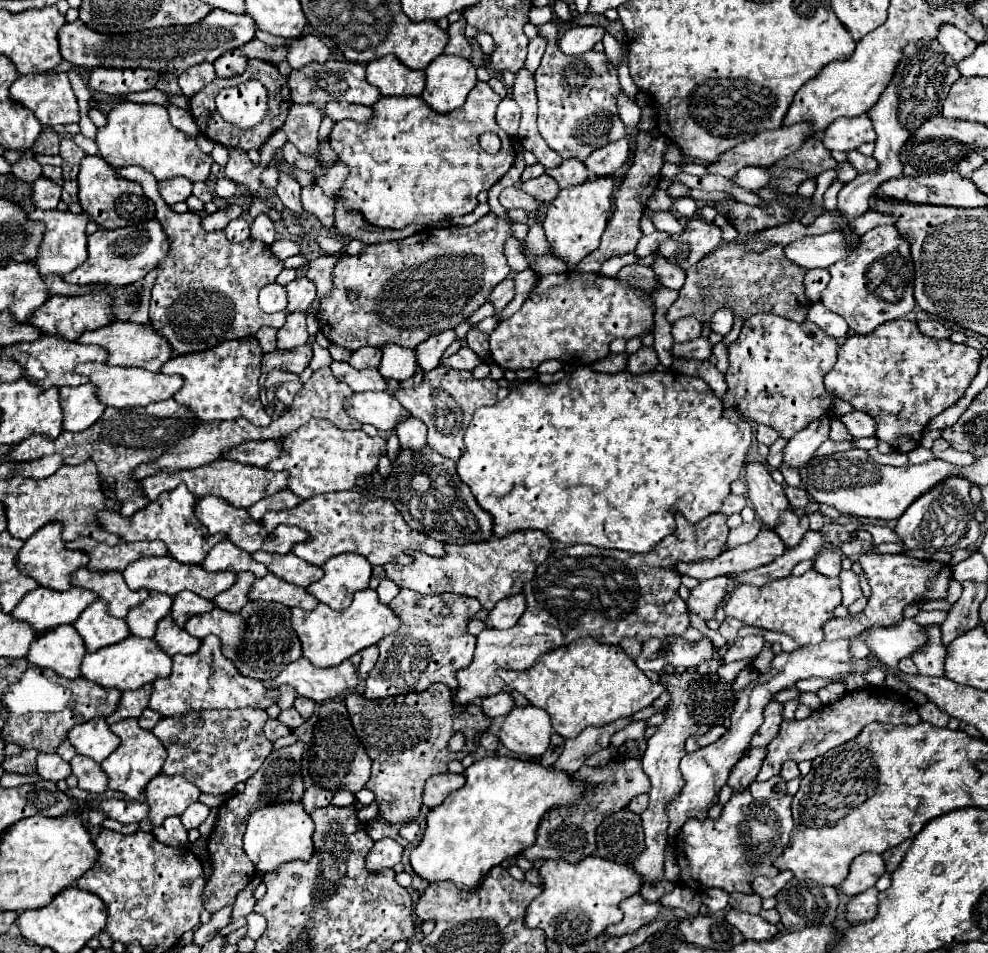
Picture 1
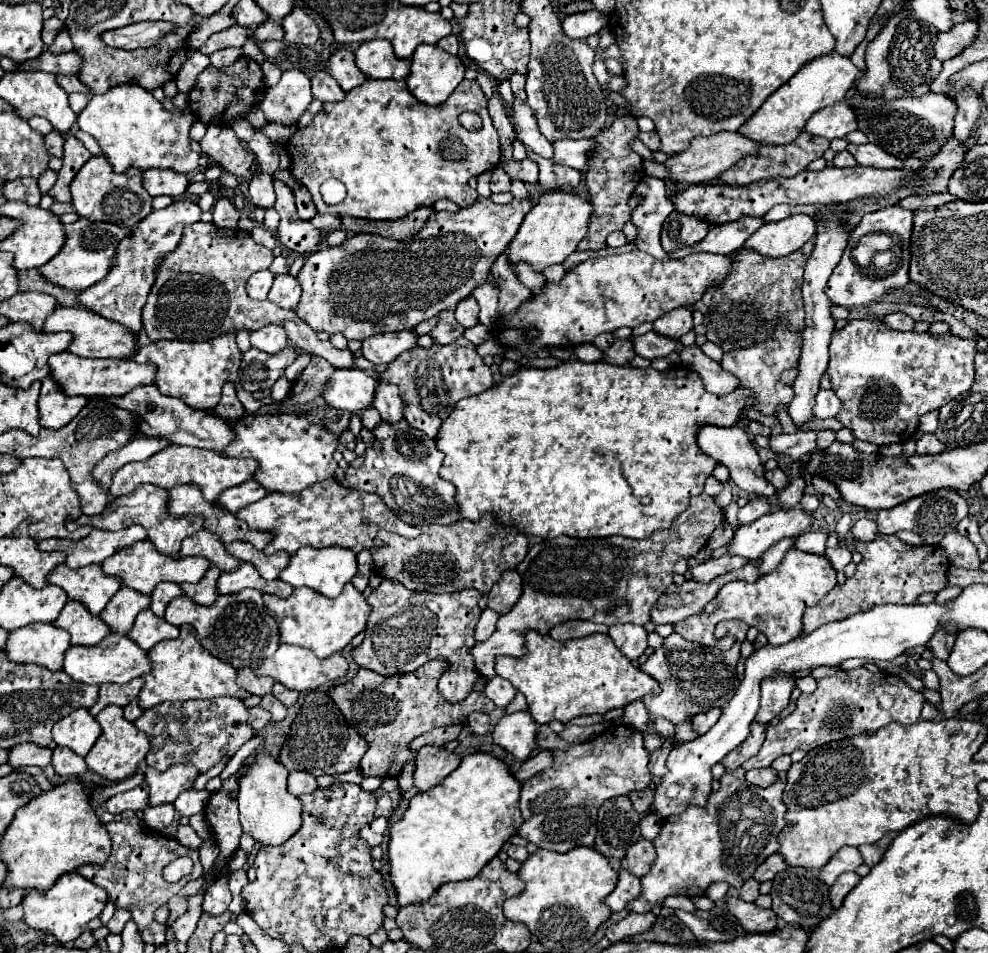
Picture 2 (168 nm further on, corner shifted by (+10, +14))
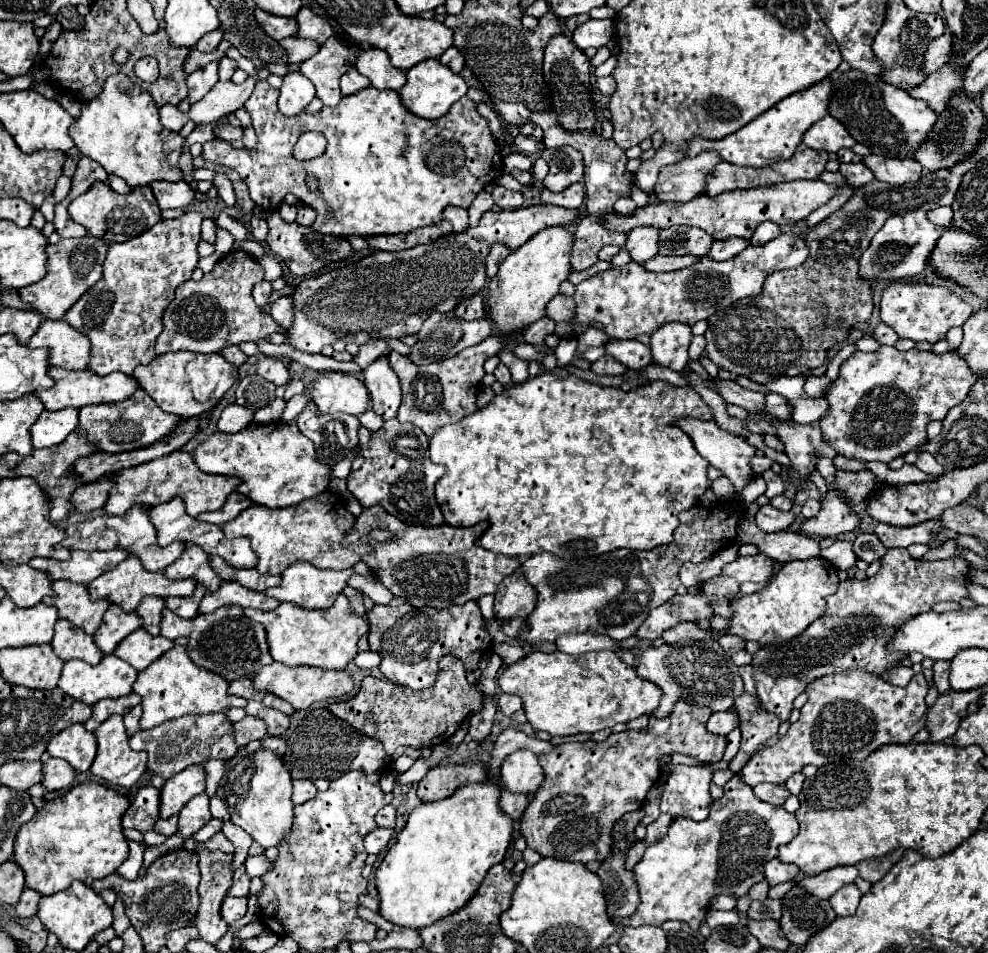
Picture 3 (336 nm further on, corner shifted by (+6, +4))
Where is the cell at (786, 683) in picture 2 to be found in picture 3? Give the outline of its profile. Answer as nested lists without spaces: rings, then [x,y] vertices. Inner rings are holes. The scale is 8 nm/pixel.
[[[892,548],[880,558],[880,570],[866,580],[840,582],[838,592],[826,598],[826,612],[814,620],[802,636],[796,636],[782,644],[760,648],[754,656],[754,678],[758,698],[766,712],[776,714],[782,722],[790,718],[792,702],[804,692],[812,680],[844,672],[850,668],[872,672],[882,676],[904,654],[892,654],[884,650],[884,644],[910,616],[928,612],[932,604],[942,600],[962,600],[968,596],[968,562],[964,558],[948,558],[938,562],[914,560],[908,550]]]

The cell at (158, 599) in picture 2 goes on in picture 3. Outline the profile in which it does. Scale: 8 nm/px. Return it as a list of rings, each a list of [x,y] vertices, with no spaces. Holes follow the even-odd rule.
[[[150,596],[150,598],[144,598],[140,604],[138,604],[138,608],[136,608],[136,612],[142,616],[142,620],[144,620],[144,628],[152,634],[152,636],[156,636],[156,634],[160,634],[160,616],[162,616],[162,610],[164,610],[164,598],[160,598],[160,596]]]

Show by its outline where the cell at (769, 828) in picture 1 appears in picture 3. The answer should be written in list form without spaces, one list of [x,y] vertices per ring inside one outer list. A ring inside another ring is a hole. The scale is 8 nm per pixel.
[[[738,774],[732,776],[732,780],[724,786],[724,796],[720,800],[714,800],[710,816],[702,822],[674,818],[674,822],[668,828],[668,834],[658,840],[656,844],[646,848],[644,858],[634,866],[634,878],[636,884],[640,884],[640,906],[636,912],[628,918],[622,918],[620,922],[624,926],[660,926],[666,920],[684,920],[694,930],[704,922],[708,904],[718,894],[730,894],[730,896],[744,896],[752,884],[764,880],[764,864],[778,856],[778,846],[788,844],[798,832],[798,820],[794,814],[786,812],[784,806],[776,808],[774,804],[762,802],[754,796],[752,788],[742,782]]]

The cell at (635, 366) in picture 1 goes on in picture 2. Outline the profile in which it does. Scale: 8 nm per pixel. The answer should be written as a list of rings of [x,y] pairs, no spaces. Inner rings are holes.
[[[614,340],[612,346],[606,348],[602,354],[604,354],[602,362],[614,364],[614,366],[624,366],[624,364],[628,364],[634,358],[630,340]]]

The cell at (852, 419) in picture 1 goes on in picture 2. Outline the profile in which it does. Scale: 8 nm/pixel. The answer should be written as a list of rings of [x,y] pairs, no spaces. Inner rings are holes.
[[[822,390],[816,396],[816,404],[812,408],[816,418],[834,418],[840,412],[840,400],[832,390]]]

